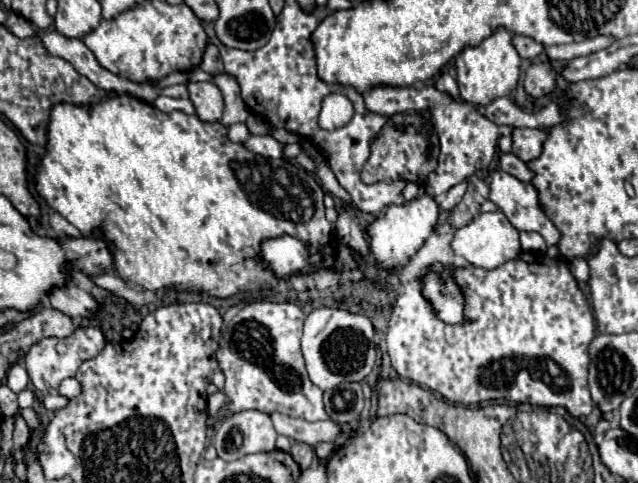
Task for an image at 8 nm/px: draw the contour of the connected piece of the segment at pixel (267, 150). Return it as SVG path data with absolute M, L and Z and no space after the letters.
M250 136L244 146L248 146L248 150L252 150L264 158L282 158L284 156L284 144L272 136Z

